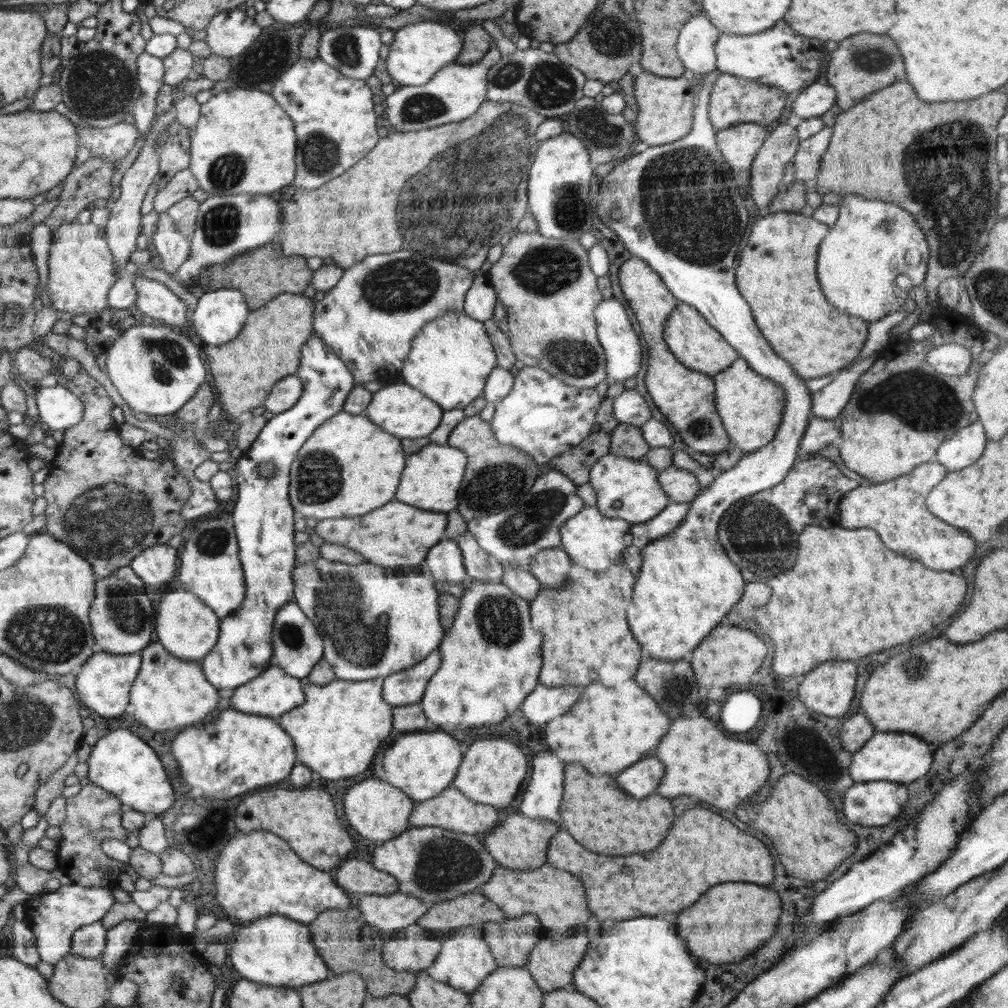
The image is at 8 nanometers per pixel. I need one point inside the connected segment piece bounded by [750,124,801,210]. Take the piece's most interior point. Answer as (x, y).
(769, 165)

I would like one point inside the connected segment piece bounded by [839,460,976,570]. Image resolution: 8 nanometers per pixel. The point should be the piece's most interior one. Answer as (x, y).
(896, 509)

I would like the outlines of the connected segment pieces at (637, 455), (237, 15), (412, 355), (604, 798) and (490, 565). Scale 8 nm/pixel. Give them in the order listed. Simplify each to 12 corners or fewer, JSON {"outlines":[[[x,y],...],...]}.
{"outlines":[[[619,423],[610,455],[643,460],[650,449],[640,428]],[[235,9],[214,16],[201,37],[213,54],[246,52],[262,28]],[[464,312],[414,337],[400,378],[444,411],[483,394],[497,356]],[[566,764],[560,816],[598,854],[654,850],[674,822],[658,794],[636,800]],[[470,533],[455,542],[467,577],[501,582],[504,568]]]}

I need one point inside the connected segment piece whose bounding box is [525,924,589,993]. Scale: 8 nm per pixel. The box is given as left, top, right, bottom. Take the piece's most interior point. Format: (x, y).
(551, 963)

